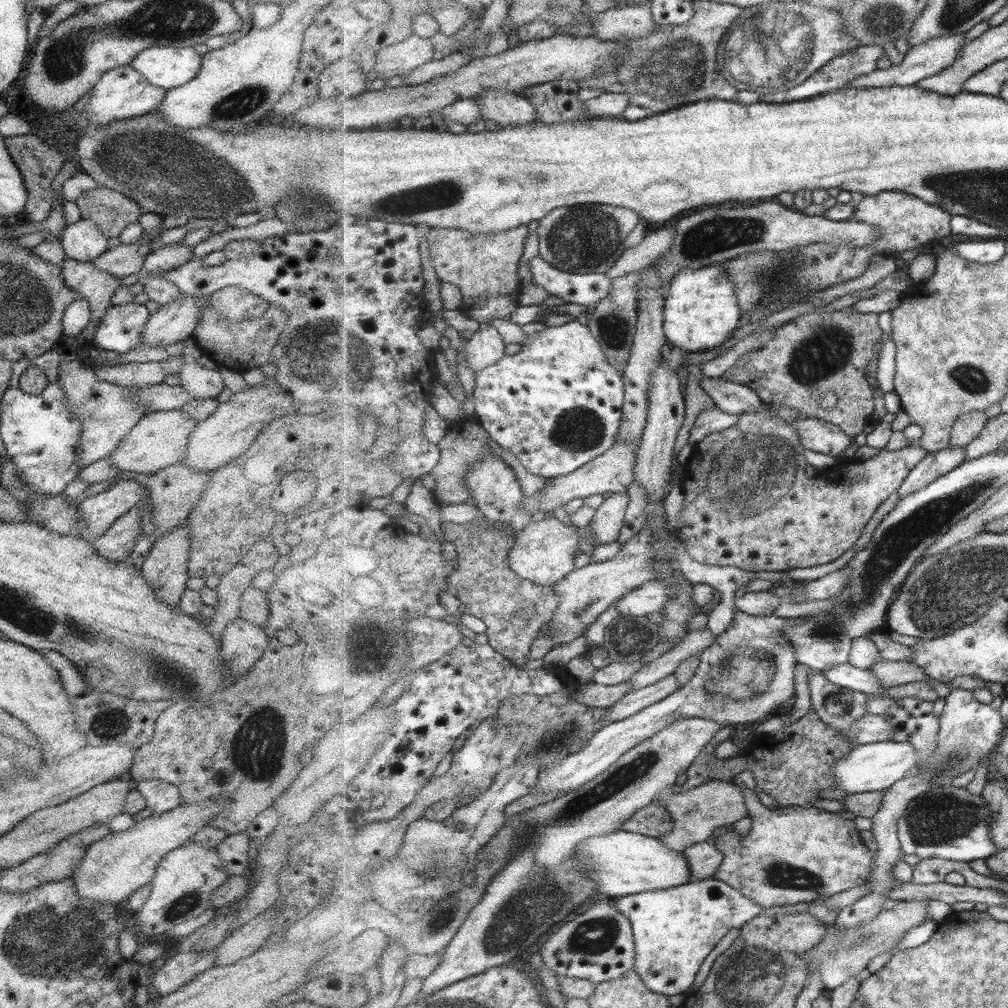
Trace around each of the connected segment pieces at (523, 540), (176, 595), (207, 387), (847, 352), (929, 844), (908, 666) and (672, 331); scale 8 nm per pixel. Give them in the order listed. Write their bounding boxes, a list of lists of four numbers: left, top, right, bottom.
[[510,517,590,586],[143,523,190,606],[177,337,225,399],[721,307,887,436],[899,784,999,862],[872,656,930,688],[667,263,743,353]]

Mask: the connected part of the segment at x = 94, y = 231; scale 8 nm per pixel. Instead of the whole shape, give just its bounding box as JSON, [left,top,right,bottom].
[61,218,108,262]

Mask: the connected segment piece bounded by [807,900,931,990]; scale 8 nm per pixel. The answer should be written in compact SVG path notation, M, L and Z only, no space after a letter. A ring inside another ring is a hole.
M929 900L902 902L898 906L882 912L878 918L874 918L866 924L860 924L858 928L850 928L850 930L840 930L832 925L828 928L828 934L822 940L822 944L811 951L807 957L811 960L810 977L820 971L824 977L824 985L830 990L848 983L862 970L869 969L874 958L886 952L896 951L897 946L902 943L902 939L908 935L910 930L928 921L931 918L928 905Z

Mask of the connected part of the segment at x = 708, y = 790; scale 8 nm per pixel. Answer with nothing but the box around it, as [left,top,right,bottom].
[655,781,751,853]

